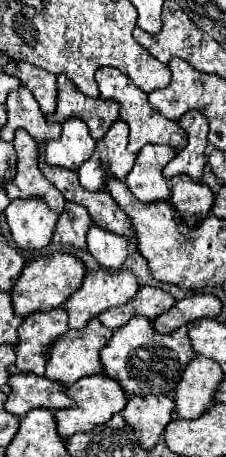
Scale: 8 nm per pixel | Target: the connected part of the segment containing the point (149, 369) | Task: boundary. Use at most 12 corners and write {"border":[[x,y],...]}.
{"border":[[188,328],[114,330],[100,364],[126,396],[170,394],[194,358]]}

